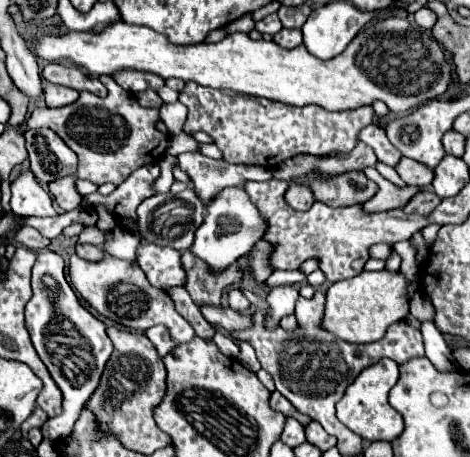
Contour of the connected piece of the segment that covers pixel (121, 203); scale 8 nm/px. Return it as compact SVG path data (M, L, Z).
M146 164L142 168L138 168L136 172L132 172L110 196L102 196L98 192L90 194L84 198L84 208L96 208L98 204L108 206L108 210L112 212L112 216L128 216L136 220L136 208L138 204L152 196L152 180L156 180L160 174L160 166L158 164Z

